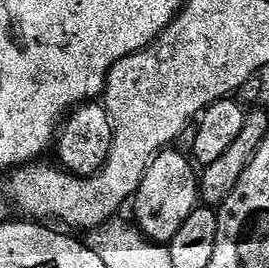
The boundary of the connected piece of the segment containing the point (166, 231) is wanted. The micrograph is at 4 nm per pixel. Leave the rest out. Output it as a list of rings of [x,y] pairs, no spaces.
[[[174,151],[158,153],[157,158],[148,166],[132,201],[133,223],[153,244],[169,246],[172,238],[176,238],[176,234],[180,231],[180,226],[184,226],[188,214],[192,214],[200,204],[199,173],[185,151],[184,153]]]

